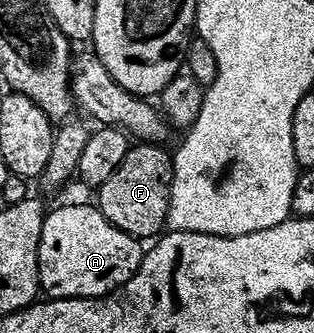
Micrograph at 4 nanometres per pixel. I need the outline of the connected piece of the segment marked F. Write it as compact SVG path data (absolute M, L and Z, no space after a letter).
M162 144L131 145L121 170L97 191L96 205L116 228L147 240L153 234L161 235L168 209L168 175L172 170L172 154Z

